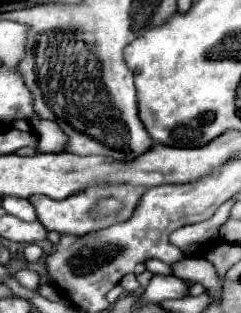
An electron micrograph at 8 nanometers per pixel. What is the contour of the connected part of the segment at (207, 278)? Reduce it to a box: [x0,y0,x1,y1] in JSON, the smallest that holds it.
[171,257,221,295]

